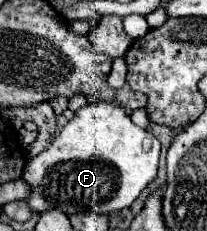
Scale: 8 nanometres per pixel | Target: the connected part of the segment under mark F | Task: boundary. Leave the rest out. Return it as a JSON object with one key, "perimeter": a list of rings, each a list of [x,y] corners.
{"perimeter":[[[112,102],[86,104],[62,128],[62,132],[54,138],[48,150],[28,160],[22,174],[22,178],[32,186],[32,196],[28,198],[28,204],[36,214],[50,208],[58,208],[64,214],[76,214],[86,210],[104,214],[118,212],[122,208],[128,208],[140,196],[140,192],[156,178],[158,156],[160,156],[160,140],[152,132],[136,126],[122,106]]]}

